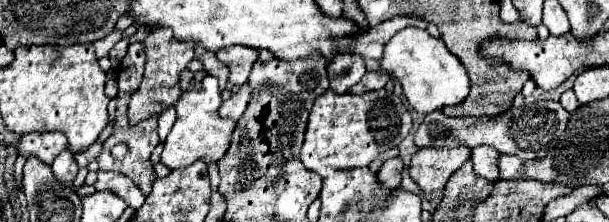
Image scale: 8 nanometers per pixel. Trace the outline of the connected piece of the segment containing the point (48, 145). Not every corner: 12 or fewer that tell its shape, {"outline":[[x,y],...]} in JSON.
{"outline":[[55,133],[23,135],[17,149],[45,163],[67,147],[67,137]]}

